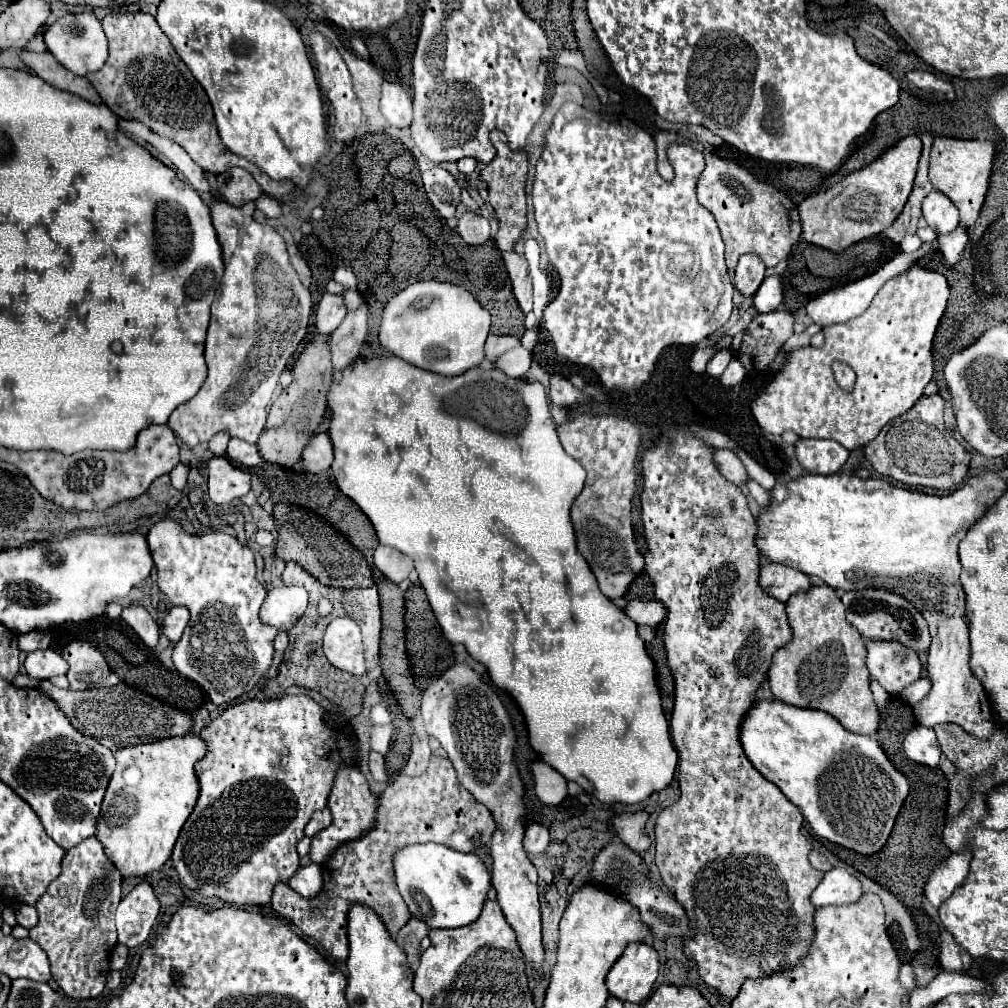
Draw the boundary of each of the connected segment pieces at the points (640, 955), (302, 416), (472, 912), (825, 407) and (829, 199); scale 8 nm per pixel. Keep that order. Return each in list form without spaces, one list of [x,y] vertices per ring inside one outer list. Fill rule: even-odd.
[[[629,943],[607,975],[607,989],[621,1001],[641,1003],[651,995],[659,955],[649,943]]]
[[[315,335],[313,341],[305,347],[305,351],[297,357],[293,367],[293,383],[275,399],[267,417],[267,425],[257,441],[257,449],[261,457],[265,457],[265,461],[281,467],[293,467],[299,461],[301,449],[309,443],[309,439],[315,435],[317,427],[323,421],[325,393],[329,389],[331,373],[333,365],[327,337]]]
[[[437,843],[407,845],[393,855],[397,887],[413,917],[421,917],[431,929],[453,929],[473,923],[487,899],[489,871],[477,853],[461,853]]]
[[[913,265],[909,273],[887,281],[879,293],[875,295],[873,303],[867,307],[865,313],[847,321],[829,325],[823,329],[825,345],[811,347],[811,349],[797,349],[797,353],[789,353],[787,363],[783,369],[773,377],[773,381],[765,387],[765,391],[753,403],[753,415],[757,423],[775,435],[781,435],[787,429],[793,429],[803,439],[833,439],[841,443],[845,449],[853,451],[863,447],[865,443],[873,441],[883,425],[887,425],[893,417],[909,411],[917,399],[923,395],[925,385],[933,377],[933,335],[939,325],[939,319],[945,311],[949,299],[949,285],[943,275],[933,271],[921,269]],[[843,361],[853,367],[857,373],[857,381],[851,391],[843,391],[833,377],[831,363]]]
[[[917,135],[905,137],[865,169],[843,177],[841,183],[827,191],[819,191],[803,199],[797,207],[803,227],[801,237],[807,243],[827,247],[829,251],[843,251],[853,243],[885,231],[889,225],[893,225],[909,199],[921,157],[921,147],[923,145]]]

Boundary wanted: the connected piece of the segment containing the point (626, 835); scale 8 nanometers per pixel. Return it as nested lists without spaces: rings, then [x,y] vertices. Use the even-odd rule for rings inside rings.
[[[639,811],[639,813],[623,813],[617,815],[613,819],[613,827],[615,833],[629,845],[633,847],[637,853],[645,853],[651,847],[651,839],[645,833],[645,821],[647,821],[647,813]]]

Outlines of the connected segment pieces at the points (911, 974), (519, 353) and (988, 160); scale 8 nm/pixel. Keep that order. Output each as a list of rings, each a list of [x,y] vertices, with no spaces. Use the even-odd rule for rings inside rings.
[[[903,965],[899,971],[899,981],[911,991],[915,987],[915,971],[911,965]]]
[[[515,347],[501,355],[494,362],[494,366],[503,371],[507,377],[521,379],[531,367],[531,353],[525,347]]]
[[[937,137],[931,149],[929,179],[937,191],[947,195],[961,213],[961,227],[969,229],[985,203],[989,191],[989,177],[995,159],[995,145],[991,141],[967,141],[967,139],[947,139]]]

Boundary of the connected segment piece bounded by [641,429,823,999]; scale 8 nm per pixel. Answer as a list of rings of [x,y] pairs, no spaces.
[[[663,429],[659,435],[659,441],[643,453],[641,459],[641,471],[643,471],[643,493],[641,493],[641,517],[643,517],[643,533],[647,541],[647,553],[645,553],[645,571],[649,575],[649,581],[653,583],[653,595],[657,601],[661,601],[667,609],[665,623],[663,623],[663,647],[667,653],[667,665],[671,669],[673,681],[675,681],[675,705],[671,713],[671,739],[679,753],[679,789],[681,797],[677,805],[671,805],[663,809],[657,817],[655,825],[655,837],[657,837],[657,855],[655,865],[661,871],[661,879],[665,881],[667,889],[673,891],[677,901],[685,905],[685,911],[689,913],[689,921],[697,925],[697,937],[693,941],[683,941],[685,955],[691,957],[699,965],[701,979],[715,987],[725,997],[735,997],[747,977],[763,977],[765,973],[775,973],[779,969],[787,969],[791,965],[797,965],[801,957],[807,953],[811,939],[813,939],[813,905],[809,905],[809,897],[813,889],[819,885],[823,873],[819,869],[813,869],[807,855],[813,849],[813,845],[801,835],[803,827],[803,815],[801,811],[771,783],[767,781],[747,759],[739,733],[741,723],[749,709],[755,703],[755,693],[759,685],[767,679],[767,669],[771,665],[771,657],[777,649],[785,647],[791,641],[791,627],[785,613],[785,603],[777,601],[769,593],[765,593],[759,585],[759,569],[761,569],[761,555],[755,545],[757,539],[757,521],[747,505],[747,497],[743,491],[727,481],[713,461],[713,447],[705,441],[697,439],[691,431],[683,429]]]

